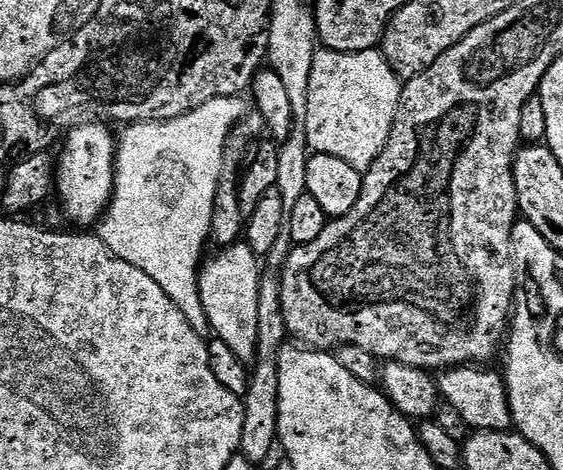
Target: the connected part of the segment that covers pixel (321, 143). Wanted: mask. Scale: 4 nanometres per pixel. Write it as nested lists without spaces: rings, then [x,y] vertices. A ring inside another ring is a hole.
[[[315,50],[312,77],[308,77],[308,105],[306,106],[306,145],[311,152],[340,157],[352,169],[365,173],[374,164],[392,133],[398,102],[402,96],[403,80],[388,65],[381,50],[343,51]]]

